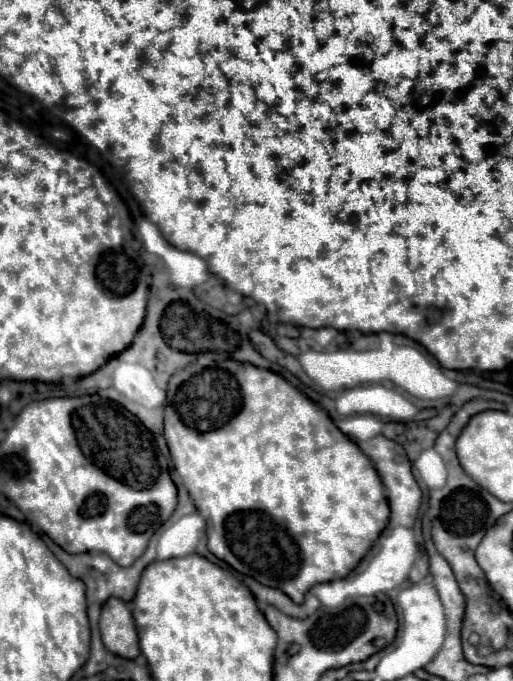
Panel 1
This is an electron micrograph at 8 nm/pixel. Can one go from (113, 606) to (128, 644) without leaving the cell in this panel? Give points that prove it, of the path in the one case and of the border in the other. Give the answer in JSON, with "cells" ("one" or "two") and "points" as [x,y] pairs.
{"cells":"one","points":[[128,624]]}

